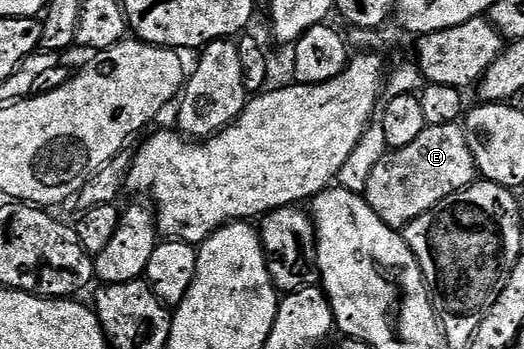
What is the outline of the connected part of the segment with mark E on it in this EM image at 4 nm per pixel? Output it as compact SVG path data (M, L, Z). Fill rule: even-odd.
M459 123L433 125L426 127L410 145L388 150L387 155L377 161L373 173L369 173L365 198L373 213L377 213L377 217L381 217L385 225L402 229L408 227L417 217L421 217L421 213L445 201L445 197L471 186L476 179L475 158L469 149L466 130Z

